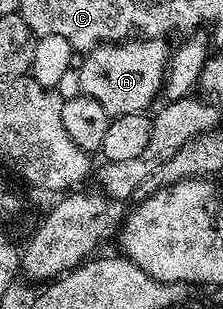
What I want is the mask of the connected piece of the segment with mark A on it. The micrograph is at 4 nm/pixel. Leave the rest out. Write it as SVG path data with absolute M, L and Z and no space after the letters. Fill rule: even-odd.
M143 37L96 45L84 56L87 58L79 69L78 92L97 99L112 118L150 110L167 79L168 61L173 52L172 46L167 46L167 43L162 37Z

